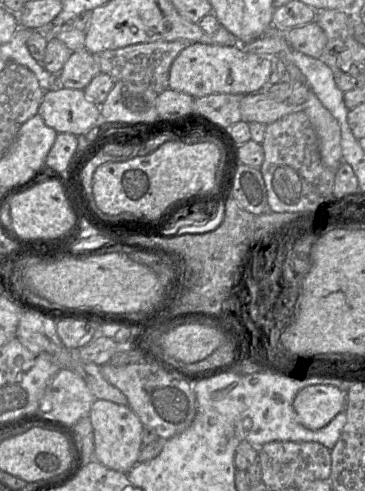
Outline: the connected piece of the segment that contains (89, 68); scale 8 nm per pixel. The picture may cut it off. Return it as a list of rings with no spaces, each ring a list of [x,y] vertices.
[[[85,49],[72,52],[58,74],[59,85],[67,89],[83,90],[100,68],[92,54]]]

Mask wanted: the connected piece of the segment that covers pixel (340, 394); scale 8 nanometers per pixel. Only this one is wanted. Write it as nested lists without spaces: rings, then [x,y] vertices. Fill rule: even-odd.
[[[310,385],[296,394],[293,408],[298,421],[305,428],[316,431],[345,410],[346,402],[347,391],[332,385]]]

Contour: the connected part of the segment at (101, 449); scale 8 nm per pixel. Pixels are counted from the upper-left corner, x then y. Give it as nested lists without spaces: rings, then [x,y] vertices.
[[[96,399],[88,417],[93,428],[94,459],[110,469],[128,473],[138,463],[139,452],[142,448],[144,425],[138,416],[129,406]]]

